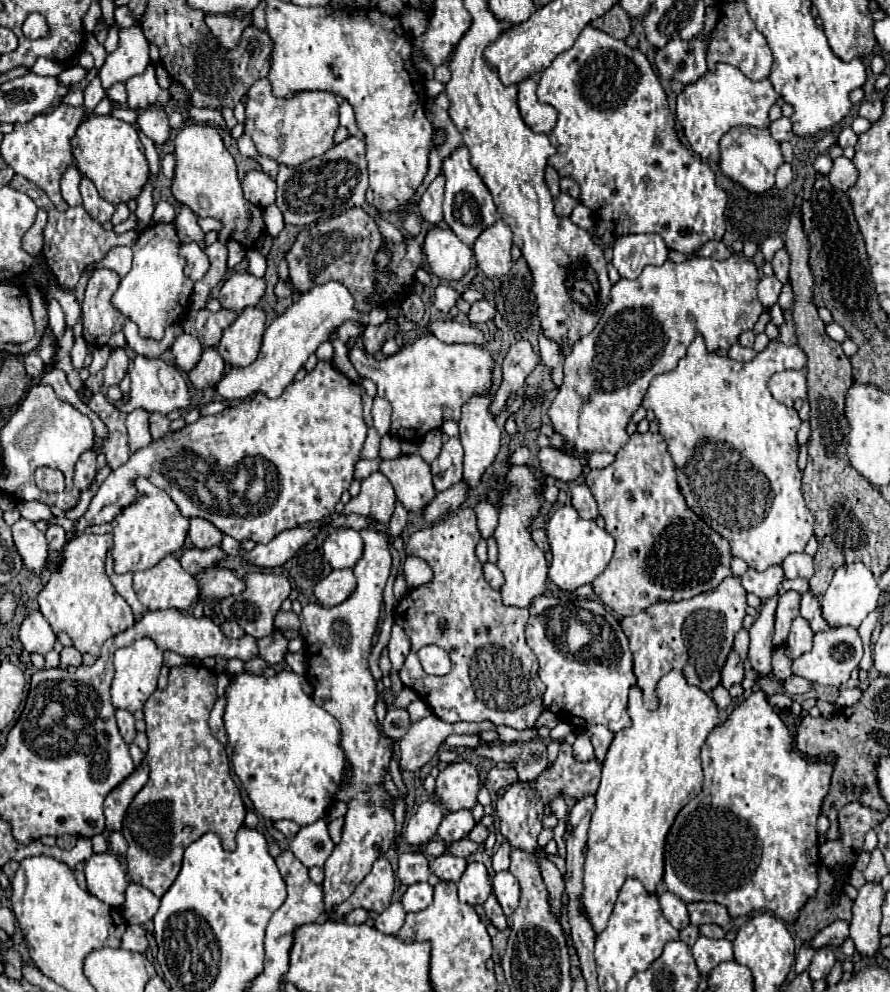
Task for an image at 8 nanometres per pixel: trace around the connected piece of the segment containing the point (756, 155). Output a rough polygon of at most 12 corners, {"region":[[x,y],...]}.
{"region":[[736,126],[720,140],[720,168],[750,192],[774,186],[780,144]]}

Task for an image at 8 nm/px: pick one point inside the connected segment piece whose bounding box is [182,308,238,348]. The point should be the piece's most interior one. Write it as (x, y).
(208, 327)

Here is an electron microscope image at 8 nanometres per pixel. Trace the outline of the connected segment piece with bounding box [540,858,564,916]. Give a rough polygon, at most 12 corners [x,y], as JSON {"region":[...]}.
{"region":[[540,858],[542,878],[560,916],[560,894],[564,892],[562,872]]}

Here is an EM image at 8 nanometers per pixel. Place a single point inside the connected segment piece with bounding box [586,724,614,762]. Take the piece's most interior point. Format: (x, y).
(601, 737)

